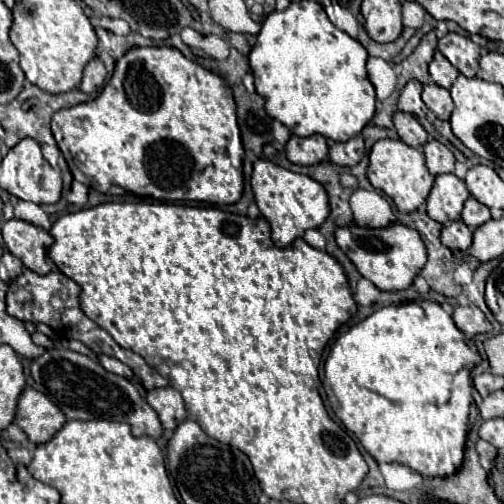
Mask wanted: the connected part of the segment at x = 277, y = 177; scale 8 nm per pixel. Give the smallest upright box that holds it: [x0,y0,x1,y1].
[252,160,330,248]

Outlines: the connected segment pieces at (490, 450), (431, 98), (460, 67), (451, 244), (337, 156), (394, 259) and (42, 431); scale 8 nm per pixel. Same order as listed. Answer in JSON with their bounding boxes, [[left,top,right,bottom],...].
[[476,440,497,473],[422,82,454,120],[438,32,482,78],[442,220,472,250],[330,136,366,166],[336,224,426,292],[14,388,66,444]]

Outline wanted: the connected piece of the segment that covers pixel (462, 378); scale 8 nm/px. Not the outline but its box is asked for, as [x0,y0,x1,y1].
[323,300,474,476]

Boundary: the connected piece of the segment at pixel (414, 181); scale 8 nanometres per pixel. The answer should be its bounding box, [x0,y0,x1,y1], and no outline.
[368,140,434,212]

